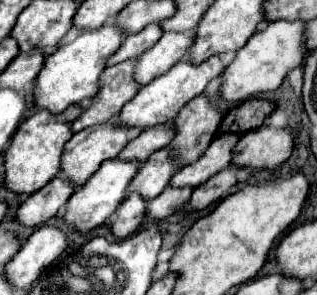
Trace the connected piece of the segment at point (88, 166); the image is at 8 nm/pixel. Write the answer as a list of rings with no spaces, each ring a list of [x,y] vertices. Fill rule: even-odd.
[[[113,120],[101,124],[101,126],[91,126],[87,130],[81,130],[77,134],[73,134],[73,138],[69,140],[69,144],[65,144],[65,152],[61,158],[61,178],[73,182],[75,186],[85,184],[91,174],[105,162],[105,160],[113,160],[125,146],[129,140],[133,140],[139,134],[139,130],[127,130],[127,128],[117,128],[113,124]]]

